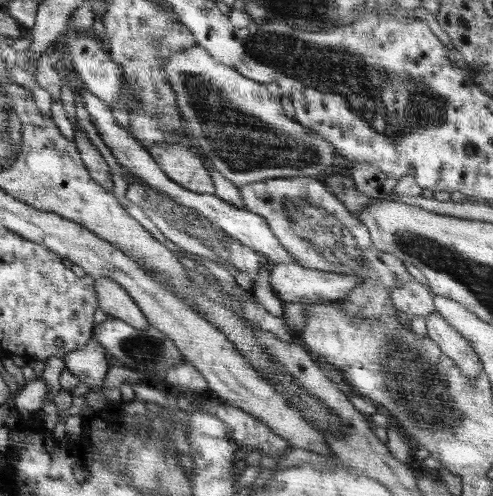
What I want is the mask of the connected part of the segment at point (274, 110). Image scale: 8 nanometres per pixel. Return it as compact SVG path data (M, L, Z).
M199 44L170 56L169 60L162 64L162 71L175 91L189 136L204 153L204 158L229 182L242 187L265 179L349 173L351 162L317 132L299 124L295 118L288 117L281 102L272 97L267 84L245 78L237 69L213 60Z

